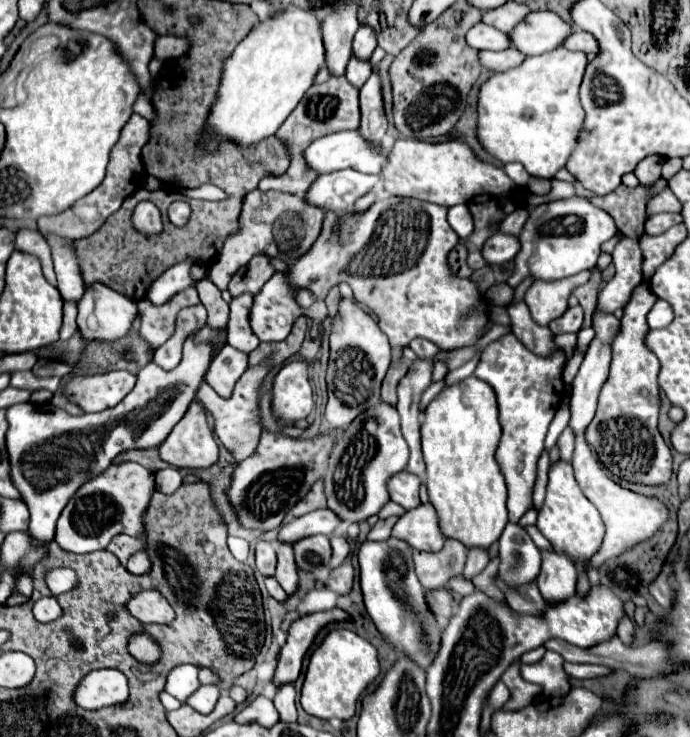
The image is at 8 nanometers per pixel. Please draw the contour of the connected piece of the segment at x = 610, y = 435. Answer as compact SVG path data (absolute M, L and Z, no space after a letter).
M642 282L634 289L632 297L624 309L622 317L622 329L616 335L612 343L612 365L608 381L602 385L600 399L598 399L598 411L588 425L588 445L598 453L600 463L618 479L630 481L630 483L644 483L644 485L668 485L672 477L672 457L670 449L664 443L660 431L658 431L658 407L660 407L660 387L658 387L658 373L660 363L658 357L648 351L644 345L644 337L648 333L646 315L652 309L657 296L651 291L647 282Z

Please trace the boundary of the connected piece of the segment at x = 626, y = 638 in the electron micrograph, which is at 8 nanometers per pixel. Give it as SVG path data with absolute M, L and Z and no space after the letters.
M624 615L618 623L618 637L622 639L624 645L630 645L632 643L632 637L634 637L634 623L630 621L628 615Z

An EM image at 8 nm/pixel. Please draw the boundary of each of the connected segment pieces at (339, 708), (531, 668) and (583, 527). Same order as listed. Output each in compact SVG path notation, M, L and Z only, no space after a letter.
M332 629L318 645L318 649L314 649L314 653L310 655L300 705L308 715L320 719L350 719L356 711L356 701L360 693L368 687L368 683L378 677L378 673L378 651L372 643L368 643L350 629Z
M546 651L538 663L522 665L520 671L526 681L542 685L542 691L548 697L564 697L570 691L564 659L556 651Z
M556 461L550 465L548 471L548 487L544 505L538 511L536 527L542 535L554 545L554 549L562 551L572 557L572 561L588 561L600 547L604 539L604 523L598 509L582 495L582 489L576 485L572 465L568 461Z

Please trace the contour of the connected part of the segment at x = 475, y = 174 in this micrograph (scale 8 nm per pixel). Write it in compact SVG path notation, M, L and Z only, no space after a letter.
M398 139L388 151L388 163L380 171L384 191L394 197L414 197L420 201L452 207L470 201L474 195L506 197L516 189L504 169L480 161L466 143L426 143L416 139Z

